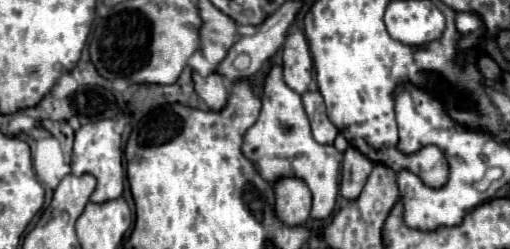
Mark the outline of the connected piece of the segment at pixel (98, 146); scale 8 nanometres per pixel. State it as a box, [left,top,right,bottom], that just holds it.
[71,120,123,202]

